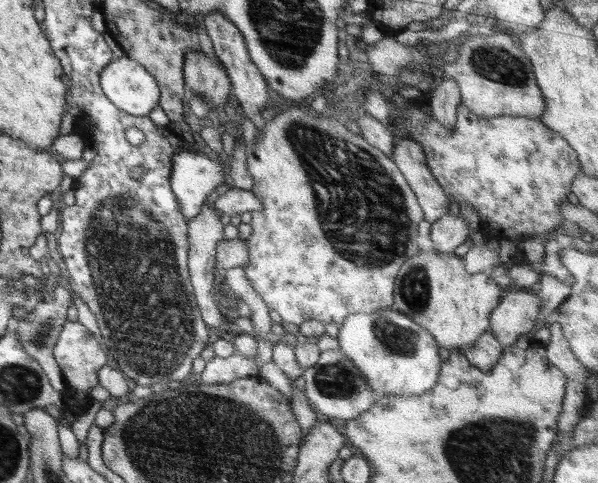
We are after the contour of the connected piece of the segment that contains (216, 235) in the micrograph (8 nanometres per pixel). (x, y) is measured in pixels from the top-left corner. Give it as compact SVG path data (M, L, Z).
M205 201L202 205L199 215L193 219L189 219L188 225L188 272L190 282L194 289L194 296L200 309L202 320L207 324L207 327L213 329L219 327L223 321L223 316L217 308L215 301L215 288L218 280L215 275L216 253L219 242L224 240L224 225L221 223L220 213L213 205L207 204Z

